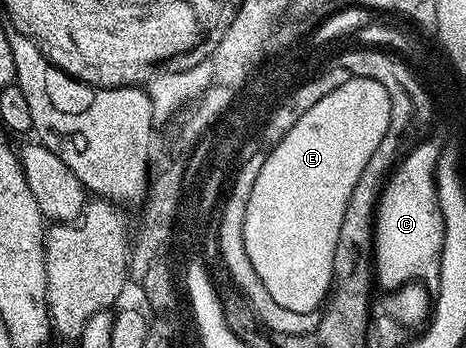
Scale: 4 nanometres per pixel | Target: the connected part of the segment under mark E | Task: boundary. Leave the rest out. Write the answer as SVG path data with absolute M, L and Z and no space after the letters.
M353 77L336 91L324 95L320 103L313 104L268 152L260 175L256 175L256 183L252 183L248 211L244 215L244 251L248 251L248 259L256 267L256 275L264 279L268 295L280 307L312 313L319 308L318 297L327 296L328 283L334 280L334 241L340 235L342 209L350 198L350 187L356 183L366 161L374 157L383 132L389 128L388 91L367 77Z

